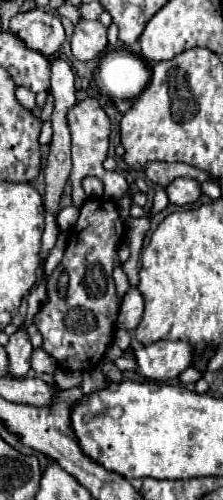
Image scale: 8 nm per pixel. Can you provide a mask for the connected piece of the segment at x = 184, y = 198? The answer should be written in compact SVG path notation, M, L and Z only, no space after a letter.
M175 178L167 188L165 188L169 202L177 206L187 206L195 202L201 196L199 182L193 178Z

